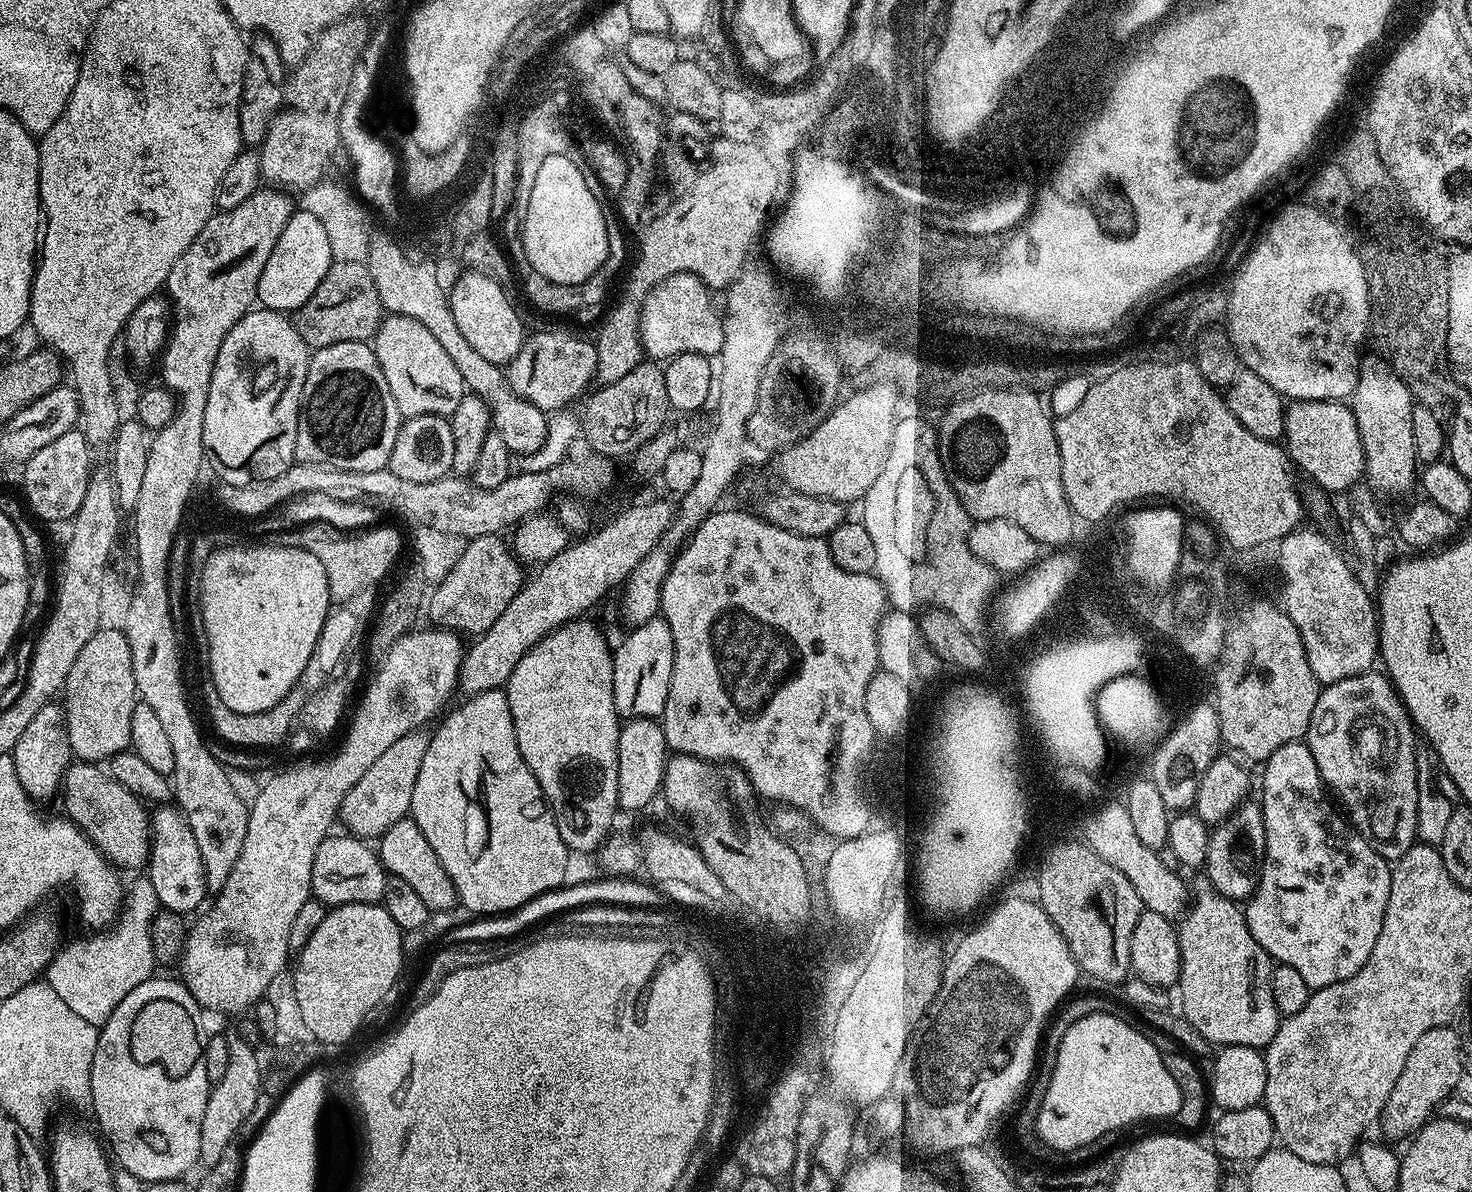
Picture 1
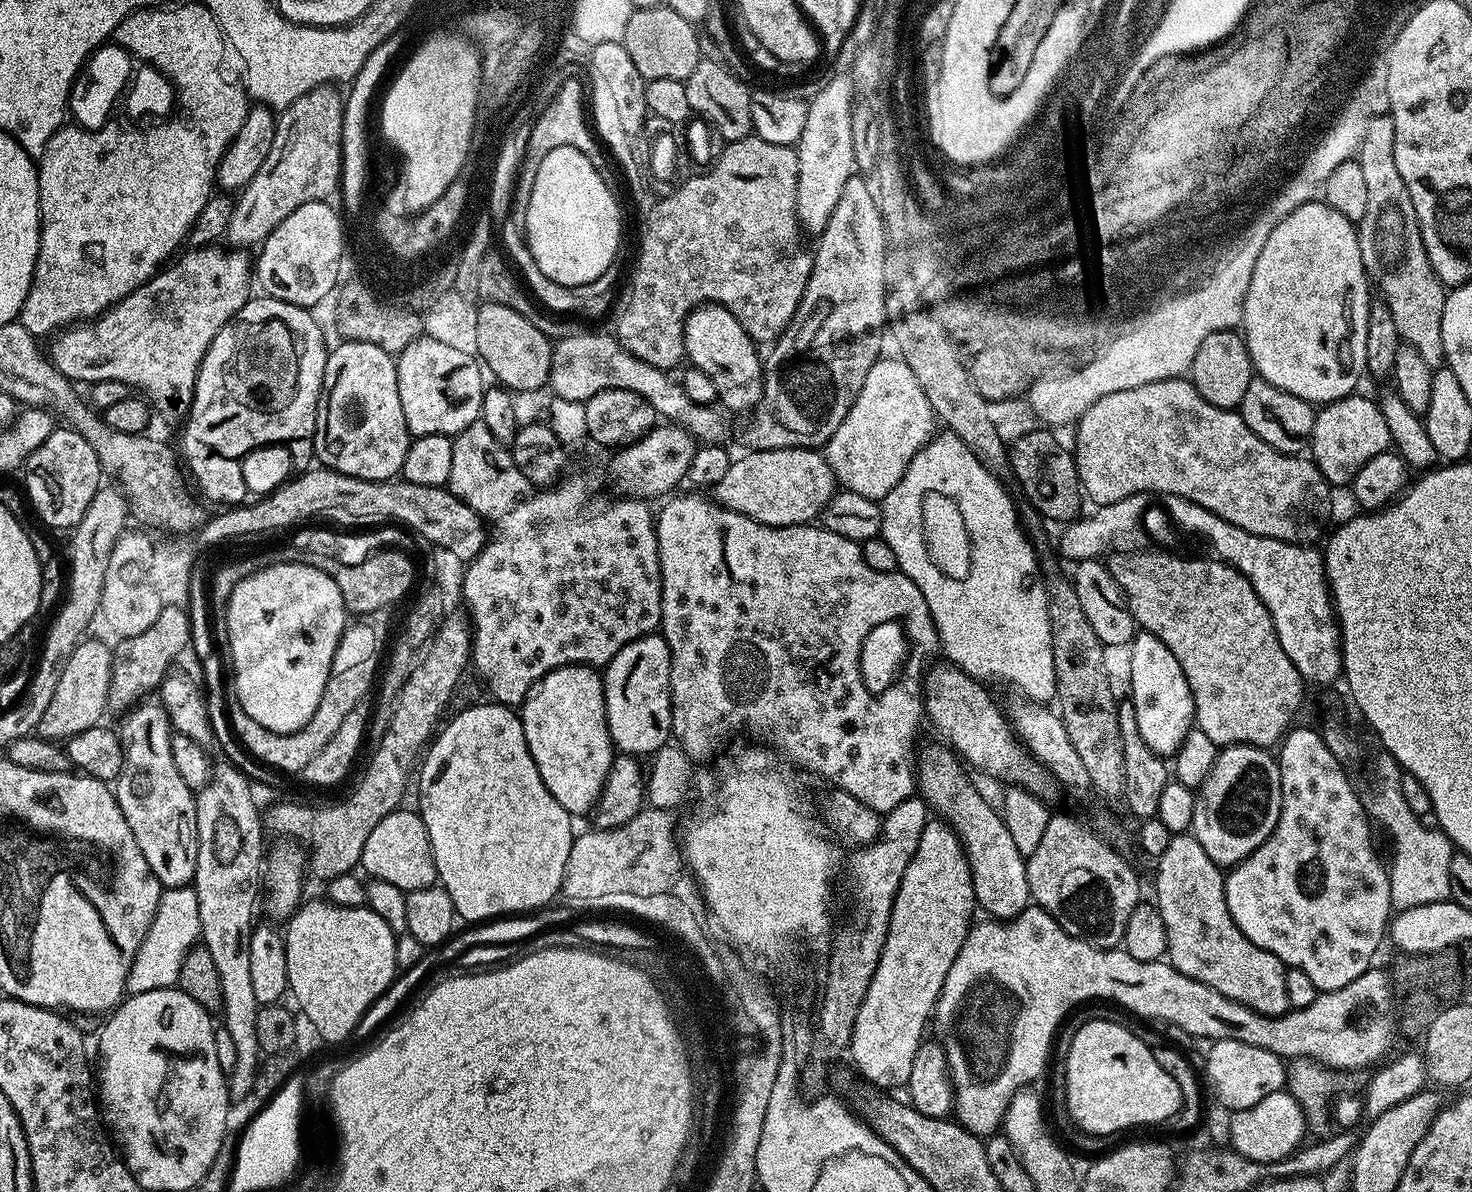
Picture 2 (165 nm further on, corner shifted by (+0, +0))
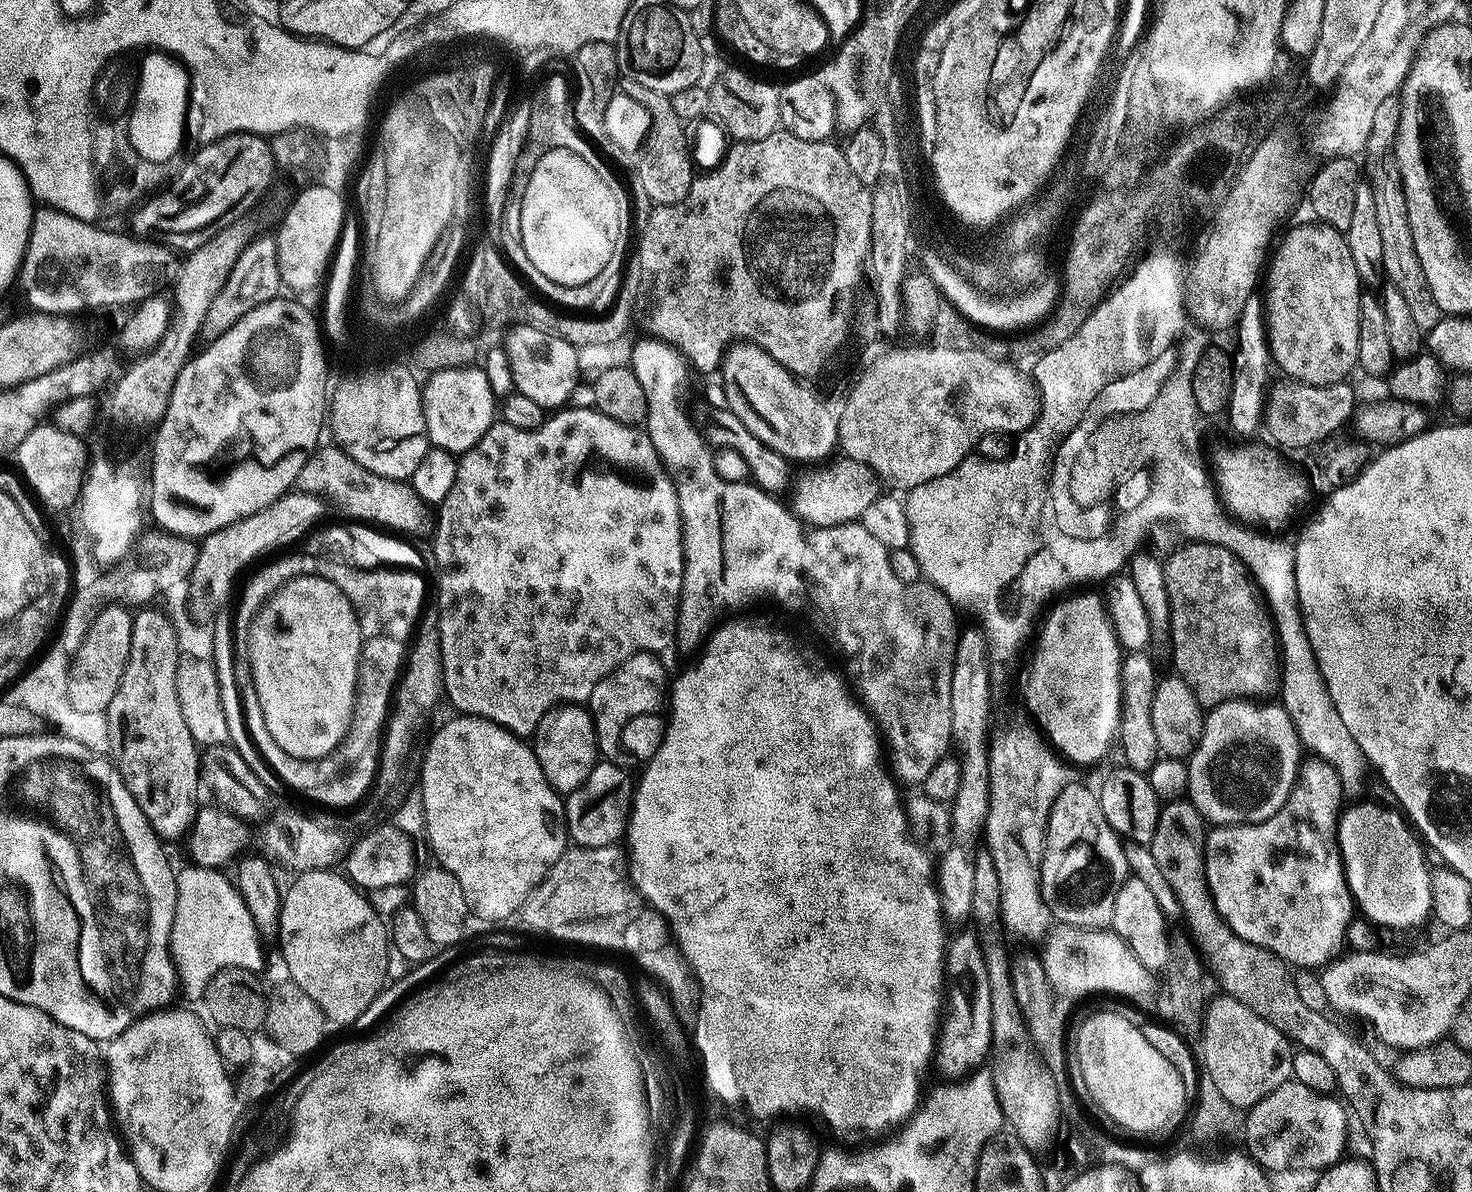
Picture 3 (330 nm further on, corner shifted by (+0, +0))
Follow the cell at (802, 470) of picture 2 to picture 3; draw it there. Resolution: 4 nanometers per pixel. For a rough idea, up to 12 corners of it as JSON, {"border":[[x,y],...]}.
{"border":[[857,460],[795,477],[790,508],[822,528],[859,521],[881,481]]}

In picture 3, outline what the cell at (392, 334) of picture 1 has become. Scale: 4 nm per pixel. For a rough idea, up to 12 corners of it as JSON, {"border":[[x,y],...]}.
{"border":[[483,367],[423,381],[428,443],[472,449],[498,416]]}

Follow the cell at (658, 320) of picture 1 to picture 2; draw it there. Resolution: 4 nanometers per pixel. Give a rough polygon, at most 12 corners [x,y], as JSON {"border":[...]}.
{"border":[[720,304],[684,320],[684,355],[729,413],[764,395],[757,341]]}

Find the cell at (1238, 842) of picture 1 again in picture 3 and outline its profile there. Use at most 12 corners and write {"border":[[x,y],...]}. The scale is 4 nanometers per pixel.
{"border":[[1222,702],[1187,757],[1212,826],[1262,822],[1302,763],[1279,703]]}

